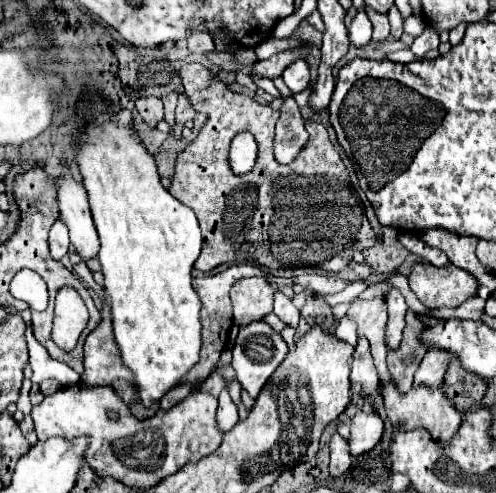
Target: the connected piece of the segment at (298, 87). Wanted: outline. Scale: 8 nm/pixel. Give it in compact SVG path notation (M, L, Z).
M297 60L297 62L293 62L291 66L285 68L281 78L287 84L287 88L293 94L297 94L297 92L305 90L307 84L309 84L309 64L305 60Z

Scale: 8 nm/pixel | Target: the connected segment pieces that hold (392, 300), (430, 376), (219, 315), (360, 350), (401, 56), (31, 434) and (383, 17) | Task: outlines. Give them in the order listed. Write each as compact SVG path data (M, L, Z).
M385 280L389 284L389 294L385 298L389 306L389 324L387 324L387 348L397 348L401 342L401 332L405 328L405 312L407 312L407 302L401 296L401 292L391 286L391 280Z
M439 348L429 350L419 364L419 370L415 372L415 384L427 384L433 388L441 386L445 380L445 372L453 360L455 356L451 356L451 352L439 352Z
M231 266L215 276L205 276L205 278L195 278L193 280L193 286L201 298L201 304L203 304L203 310L201 310L201 324L203 324L203 346L201 346L201 360L199 364L195 364L195 368L183 378L183 382L197 382L199 378L207 378L213 370L213 366L217 364L219 360L219 354L223 352L225 344L227 344L227 334L229 334L229 328L233 324L233 308L231 308L231 298L229 298L229 292L231 292L231 286L239 280L239 278L245 278L245 276L263 276L265 280L269 280L269 284L275 288L275 290L285 290L285 288L293 288L295 282L292 278L275 278L275 276L269 276L263 268L259 266Z
M359 338L359 344L353 354L353 366L351 366L351 382L359 384L361 390L367 396L375 396L379 392L379 378L377 368L373 364L373 356L369 350L369 344L365 338Z
M409 48L393 52L393 54L387 54L387 58L389 58L391 62L399 62L399 64L409 64L409 62L417 60L417 56L415 56Z
M25 416L25 418L19 422L19 426L21 426L21 432L23 432L23 436L27 438L29 446L35 446L35 444L37 444L37 436L35 436L35 430L33 430L33 420L31 420L31 416Z
M369 6L365 8L365 12L367 12L367 16L369 16L371 24L373 24L373 40L375 42L385 40L389 36L389 18L387 18L387 14L379 14Z

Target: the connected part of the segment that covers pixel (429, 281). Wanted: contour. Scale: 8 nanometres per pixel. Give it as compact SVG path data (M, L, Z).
M417 264L409 274L409 286L427 308L459 306L479 290L475 276L453 264L445 268Z

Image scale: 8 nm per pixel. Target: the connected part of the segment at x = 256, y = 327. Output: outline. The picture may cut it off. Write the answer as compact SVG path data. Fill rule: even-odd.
M251 322L239 330L239 336L233 346L233 370L237 372L237 380L241 382L243 390L249 392L249 396L257 398L269 376L277 370L277 366L285 360L287 356L287 344L281 338L279 332L275 332L267 322Z

